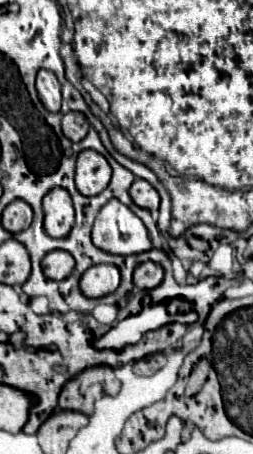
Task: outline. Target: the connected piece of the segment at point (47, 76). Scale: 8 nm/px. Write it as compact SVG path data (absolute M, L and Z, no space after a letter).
M41 70L37 74L37 92L49 112L61 110L61 84L51 70Z

